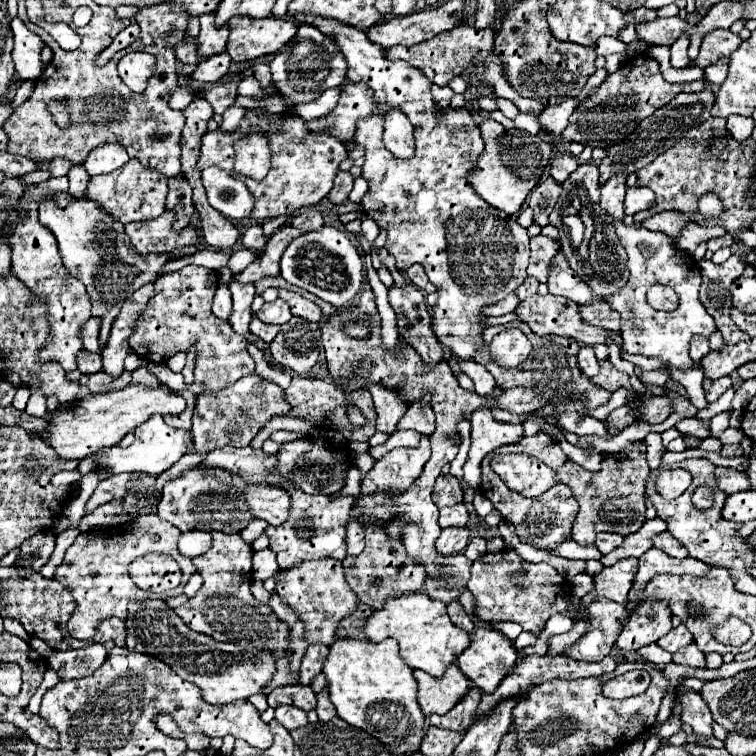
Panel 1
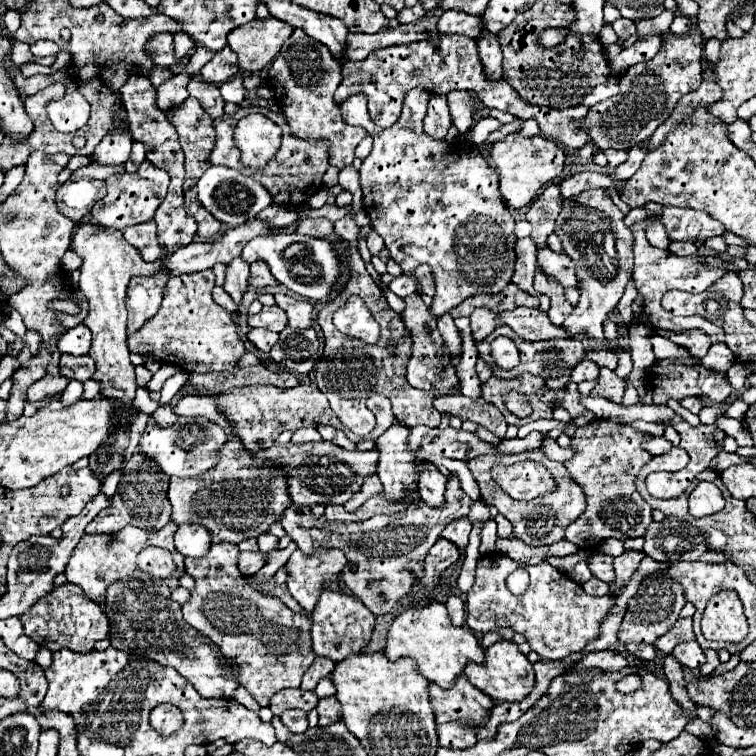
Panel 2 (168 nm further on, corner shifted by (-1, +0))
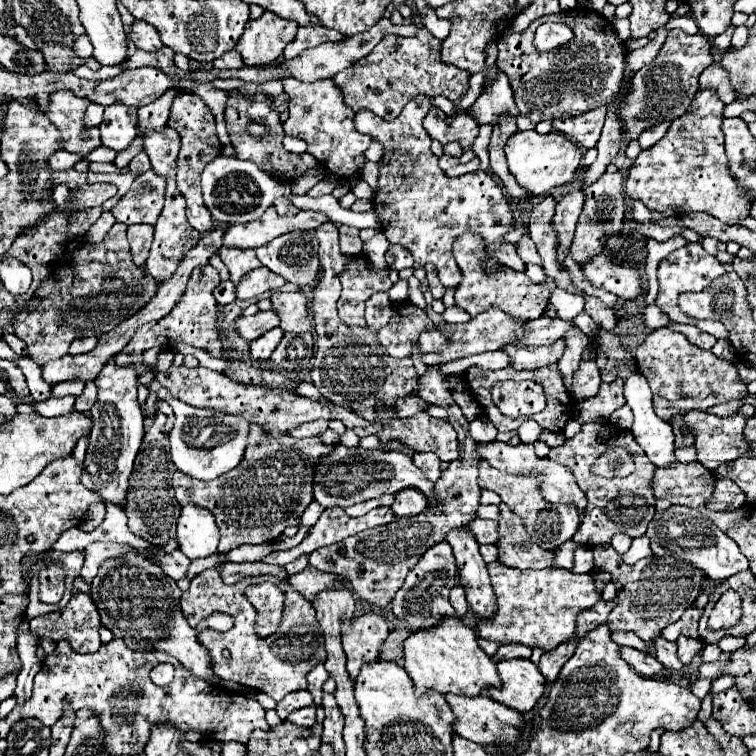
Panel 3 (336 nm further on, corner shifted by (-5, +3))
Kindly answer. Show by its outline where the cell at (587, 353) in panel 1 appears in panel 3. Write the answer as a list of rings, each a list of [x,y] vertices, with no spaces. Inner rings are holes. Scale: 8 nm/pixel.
[[[581,361],[579,369],[573,373],[573,385],[571,385],[571,393],[575,395],[575,399],[583,401],[597,395],[599,385],[601,377],[595,361]]]

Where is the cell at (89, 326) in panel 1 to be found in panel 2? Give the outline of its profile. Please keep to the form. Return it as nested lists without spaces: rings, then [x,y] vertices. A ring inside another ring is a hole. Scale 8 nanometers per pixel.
[[[77,324],[75,328],[67,330],[59,340],[59,350],[63,354],[71,354],[71,356],[87,354],[89,346],[91,346],[91,334],[85,324]]]

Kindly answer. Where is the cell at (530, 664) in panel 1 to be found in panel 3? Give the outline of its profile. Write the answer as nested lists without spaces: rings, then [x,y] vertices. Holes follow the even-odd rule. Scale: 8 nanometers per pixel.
[[[623,647],[621,649],[621,657],[629,663],[629,667],[633,667],[641,675],[653,677],[653,675],[659,675],[659,673],[665,671],[665,667],[661,667],[661,663],[655,657],[647,655],[645,651],[637,651],[637,649]]]

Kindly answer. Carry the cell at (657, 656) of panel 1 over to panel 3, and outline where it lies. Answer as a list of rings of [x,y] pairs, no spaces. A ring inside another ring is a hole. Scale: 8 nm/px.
[[[613,631],[611,639],[619,645],[619,647],[633,647],[633,649],[641,649],[645,651],[645,641],[641,641],[635,633],[629,631]]]

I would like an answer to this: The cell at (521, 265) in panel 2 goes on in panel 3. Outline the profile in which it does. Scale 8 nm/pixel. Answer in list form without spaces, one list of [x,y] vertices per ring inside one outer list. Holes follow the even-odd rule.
[[[497,243],[497,245],[489,245],[487,251],[505,267],[511,267],[515,271],[525,271],[525,263],[521,261],[521,257],[515,251],[515,245],[511,243]]]

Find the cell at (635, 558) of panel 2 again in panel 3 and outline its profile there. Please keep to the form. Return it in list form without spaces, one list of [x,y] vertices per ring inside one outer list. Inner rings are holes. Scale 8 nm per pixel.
[[[641,535],[641,537],[635,537],[635,539],[633,539],[633,545],[631,545],[631,549],[623,555],[623,561],[629,563],[629,565],[633,565],[633,563],[637,563],[639,559],[649,557],[649,555],[653,555],[653,553],[651,553],[651,547],[649,547],[649,537],[647,537],[647,535]]]

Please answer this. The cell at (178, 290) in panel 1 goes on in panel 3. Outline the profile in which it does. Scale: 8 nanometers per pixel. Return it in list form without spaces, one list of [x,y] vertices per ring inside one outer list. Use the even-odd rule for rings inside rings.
[[[203,265],[203,267],[197,267],[193,273],[191,273],[191,279],[189,279],[189,285],[185,289],[185,295],[183,299],[177,303],[177,307],[167,315],[163,317],[161,321],[151,321],[147,325],[141,325],[135,335],[131,337],[131,341],[127,343],[127,347],[113,357],[113,361],[121,367],[129,367],[129,363],[133,363],[133,367],[137,367],[137,375],[143,375],[145,373],[145,363],[143,363],[143,353],[155,345],[163,347],[163,349],[173,349],[175,345],[179,343],[187,343],[187,345],[193,345],[193,347],[201,347],[201,349],[207,349],[209,353],[213,353],[215,357],[225,357],[227,351],[223,351],[221,347],[221,339],[219,339],[219,331],[217,331],[217,301],[213,299],[213,289],[221,283],[219,279],[219,273],[217,269],[213,269],[211,265]]]

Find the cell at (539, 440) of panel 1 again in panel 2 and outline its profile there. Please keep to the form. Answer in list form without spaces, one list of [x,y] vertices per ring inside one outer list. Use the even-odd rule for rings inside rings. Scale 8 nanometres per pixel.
[[[541,448],[537,450],[529,450],[529,452],[522,452],[518,454],[502,454],[498,455],[498,463],[500,459],[508,459],[508,465],[515,462],[521,462],[523,460],[535,460],[535,462],[541,462],[551,474],[553,478],[559,482],[559,488],[555,492],[549,492],[549,494],[541,494],[537,500],[531,500],[531,502],[521,502],[521,500],[513,500],[509,494],[505,494],[501,490],[501,486],[491,478],[489,470],[487,470],[487,456],[481,456],[481,458],[473,458],[469,460],[469,468],[473,472],[473,478],[477,480],[479,488],[481,488],[481,498],[485,504],[489,506],[495,506],[499,510],[499,514],[503,514],[511,524],[513,524],[513,536],[523,540],[527,546],[547,546],[547,544],[553,544],[561,538],[565,538],[565,528],[577,520],[583,512],[585,512],[585,494],[583,490],[571,482],[571,476],[567,474],[563,462],[553,462],[549,460]]]

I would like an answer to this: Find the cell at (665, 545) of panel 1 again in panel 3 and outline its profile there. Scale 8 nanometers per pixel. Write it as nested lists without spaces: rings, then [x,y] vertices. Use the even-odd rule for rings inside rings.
[[[671,505],[667,511],[657,511],[655,519],[647,527],[647,537],[651,539],[651,549],[655,555],[681,557],[703,569],[709,579],[727,579],[749,569],[749,561],[741,555],[737,545],[725,537],[711,519],[705,519],[705,515],[689,507]]]

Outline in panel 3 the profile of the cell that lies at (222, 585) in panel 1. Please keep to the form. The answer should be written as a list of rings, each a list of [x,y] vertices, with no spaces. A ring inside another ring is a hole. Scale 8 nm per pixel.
[[[221,565],[215,569],[207,569],[191,581],[191,587],[183,591],[179,607],[191,627],[195,627],[201,619],[209,617],[215,611],[229,613],[235,619],[235,627],[227,633],[219,633],[213,629],[203,629],[197,633],[199,643],[207,649],[211,663],[215,667],[215,675],[225,681],[235,681],[239,685],[263,691],[271,695],[275,701],[281,701],[287,693],[307,689],[307,673],[317,665],[325,663],[325,647],[323,647],[323,633],[315,619],[313,605],[303,599],[303,595],[293,589],[289,583],[275,583],[285,593],[285,611],[279,631],[267,639],[259,639],[255,635],[255,609],[251,603],[241,595],[241,581],[235,585],[225,585],[221,575]],[[223,649],[231,651],[231,657],[223,657]]]

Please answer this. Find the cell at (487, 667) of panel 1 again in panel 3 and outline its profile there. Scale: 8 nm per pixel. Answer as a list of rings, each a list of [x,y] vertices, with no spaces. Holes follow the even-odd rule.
[[[511,659],[499,661],[497,671],[501,677],[501,689],[487,689],[487,697],[519,711],[531,711],[541,695],[545,693],[545,677],[541,675],[539,667],[529,659]]]

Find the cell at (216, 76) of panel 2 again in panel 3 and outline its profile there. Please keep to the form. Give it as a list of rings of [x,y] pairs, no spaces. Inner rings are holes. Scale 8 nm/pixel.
[[[231,49],[231,51],[227,51],[225,55],[221,55],[219,59],[215,59],[213,65],[215,65],[217,69],[241,69],[245,63],[243,63],[241,55],[239,55],[235,49]]]

